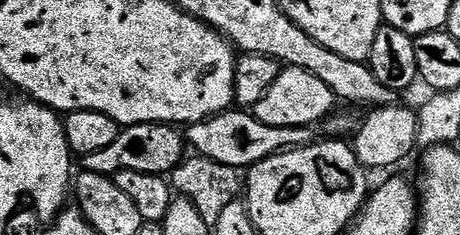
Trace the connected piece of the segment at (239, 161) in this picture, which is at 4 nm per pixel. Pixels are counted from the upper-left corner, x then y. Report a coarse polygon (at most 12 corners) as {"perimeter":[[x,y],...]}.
{"perimeter":[[228,109],[186,128],[196,156],[250,169],[305,147],[310,127]]}

